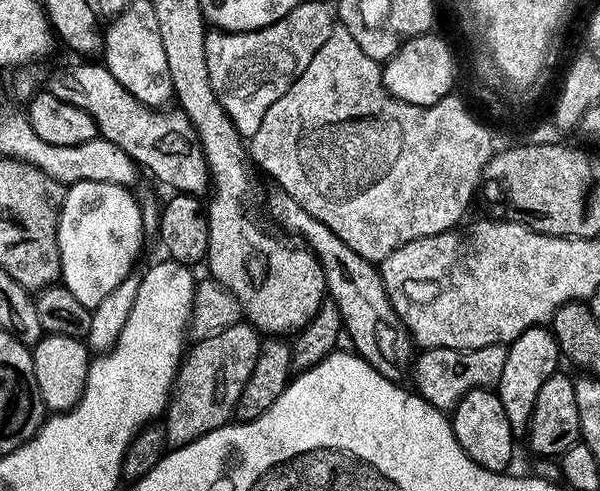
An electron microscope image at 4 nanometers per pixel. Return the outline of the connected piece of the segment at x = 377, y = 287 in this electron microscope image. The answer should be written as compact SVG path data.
M278 188L272 191L267 198L267 210L271 213L272 220L277 225L284 226L288 235L302 240L317 256L325 272L330 301L339 306L346 337L351 337L351 342L355 345L352 346L354 353L367 361L381 376L392 380L402 379L406 370L408 373L409 363L413 358L413 343L385 292L379 266L357 256L357 252L353 252L353 248L345 244L345 240L329 232L329 228L321 224L321 220L309 216L309 212L305 212L305 208L301 208L301 204L293 200L293 196Z

